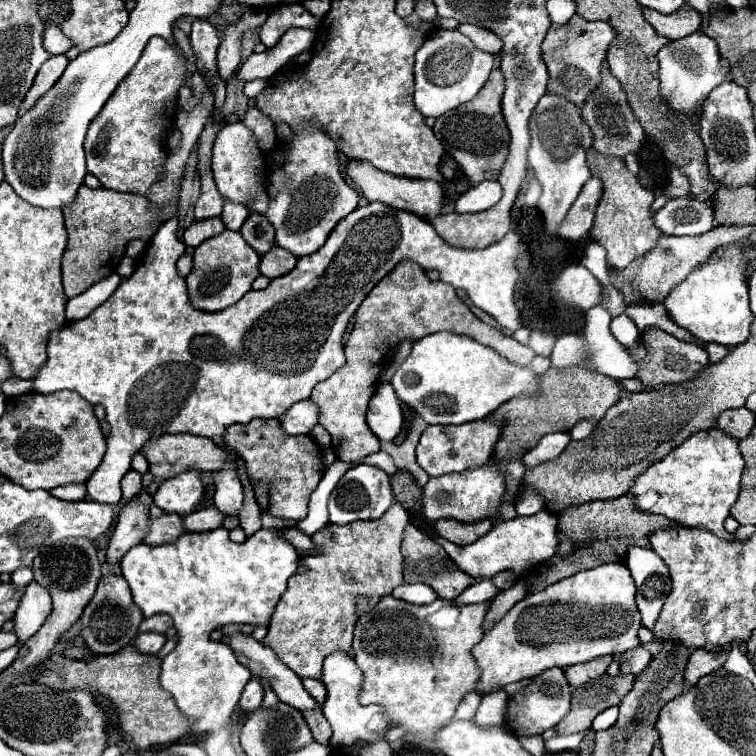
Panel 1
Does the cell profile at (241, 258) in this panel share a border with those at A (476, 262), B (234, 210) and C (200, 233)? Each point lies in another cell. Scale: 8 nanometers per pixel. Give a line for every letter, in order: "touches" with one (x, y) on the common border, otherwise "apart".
A: touches (207, 310)
B: touches (232, 230)
C: touches (211, 236)

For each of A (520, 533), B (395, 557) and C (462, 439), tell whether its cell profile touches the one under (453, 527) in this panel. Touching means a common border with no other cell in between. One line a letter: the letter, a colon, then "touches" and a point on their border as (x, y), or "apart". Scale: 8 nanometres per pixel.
A: touches (471, 542)
B: apart
C: apart

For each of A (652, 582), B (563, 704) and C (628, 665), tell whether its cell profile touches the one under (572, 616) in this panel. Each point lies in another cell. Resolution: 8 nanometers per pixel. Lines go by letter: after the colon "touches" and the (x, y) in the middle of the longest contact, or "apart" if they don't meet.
A: touches (635, 593)
B: touches (548, 668)
C: touches (627, 650)

